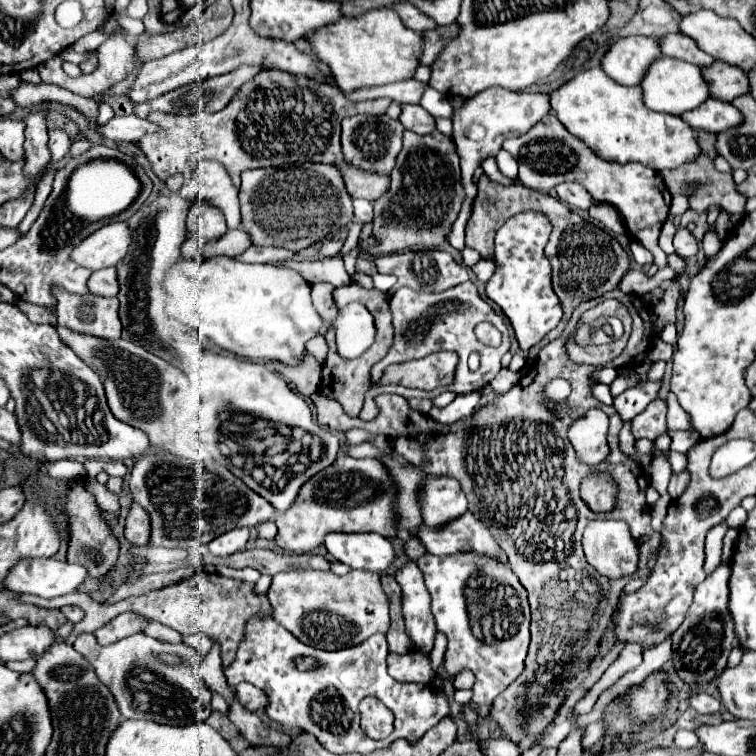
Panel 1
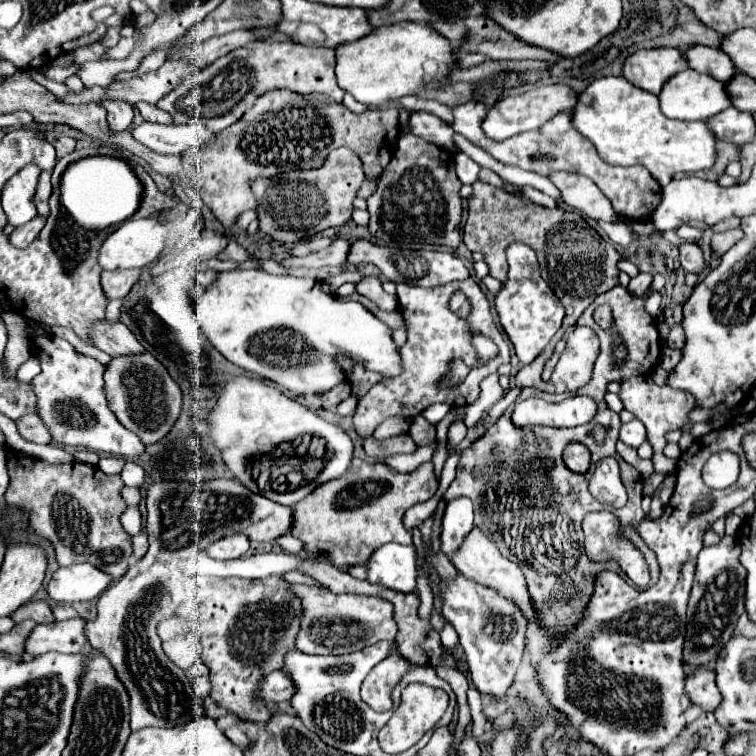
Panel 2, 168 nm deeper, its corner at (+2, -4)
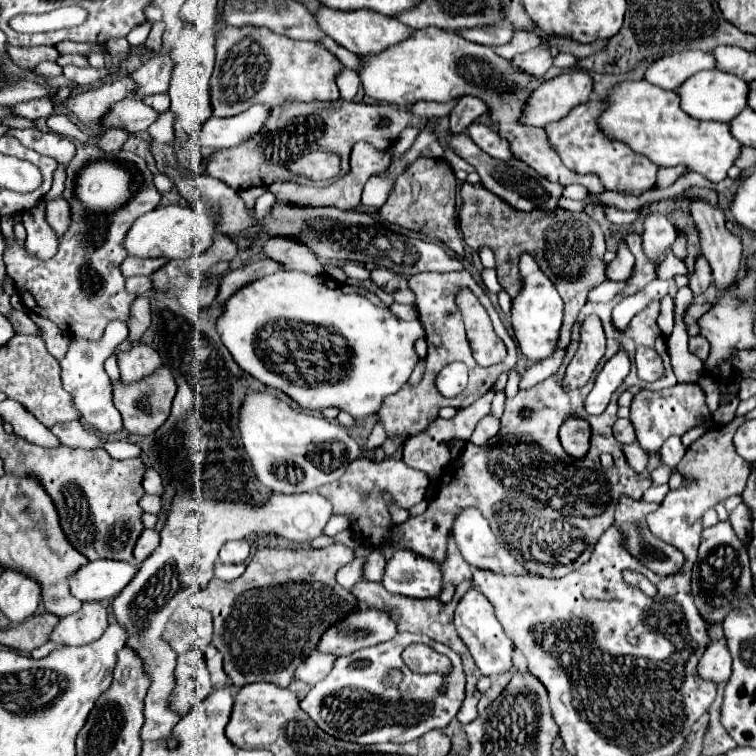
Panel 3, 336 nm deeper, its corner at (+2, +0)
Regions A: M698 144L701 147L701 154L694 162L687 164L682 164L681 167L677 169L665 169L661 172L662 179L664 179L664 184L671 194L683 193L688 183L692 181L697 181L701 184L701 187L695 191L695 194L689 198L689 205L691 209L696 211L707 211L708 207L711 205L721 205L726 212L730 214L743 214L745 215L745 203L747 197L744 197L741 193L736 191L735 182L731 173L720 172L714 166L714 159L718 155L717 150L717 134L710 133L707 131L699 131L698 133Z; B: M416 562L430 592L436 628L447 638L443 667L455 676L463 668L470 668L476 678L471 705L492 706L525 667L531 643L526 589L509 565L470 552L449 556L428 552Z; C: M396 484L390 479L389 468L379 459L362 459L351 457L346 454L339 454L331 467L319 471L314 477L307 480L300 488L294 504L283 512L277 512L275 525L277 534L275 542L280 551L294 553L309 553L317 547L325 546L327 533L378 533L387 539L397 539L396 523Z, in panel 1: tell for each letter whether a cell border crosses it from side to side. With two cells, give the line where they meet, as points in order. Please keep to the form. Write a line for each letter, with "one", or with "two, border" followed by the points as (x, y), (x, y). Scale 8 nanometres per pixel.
A: one
B: one
C: one

